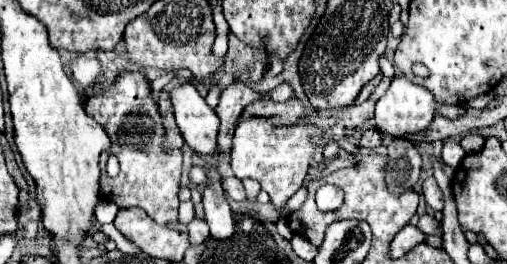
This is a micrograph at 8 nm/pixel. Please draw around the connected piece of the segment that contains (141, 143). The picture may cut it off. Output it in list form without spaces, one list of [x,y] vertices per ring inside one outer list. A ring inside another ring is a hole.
[[[121,70],[119,76],[115,78],[115,82],[105,88],[105,90],[99,90],[99,94],[91,96],[87,102],[85,102],[85,112],[103,126],[103,130],[107,132],[109,140],[111,140],[111,146],[107,152],[101,154],[101,196],[103,198],[109,198],[113,200],[119,208],[131,208],[131,206],[139,206],[143,208],[157,224],[167,224],[171,220],[177,220],[177,208],[179,208],[179,198],[177,198],[177,190],[179,190],[179,178],[181,178],[181,152],[179,150],[163,150],[161,144],[163,144],[163,136],[165,136],[165,130],[161,126],[161,114],[157,110],[157,104],[151,96],[151,86],[147,82],[147,78],[141,74],[141,72],[127,72],[127,70]],[[109,156],[117,156],[119,160],[119,174],[115,178],[111,178],[105,170],[105,164],[107,164],[107,158]]]

